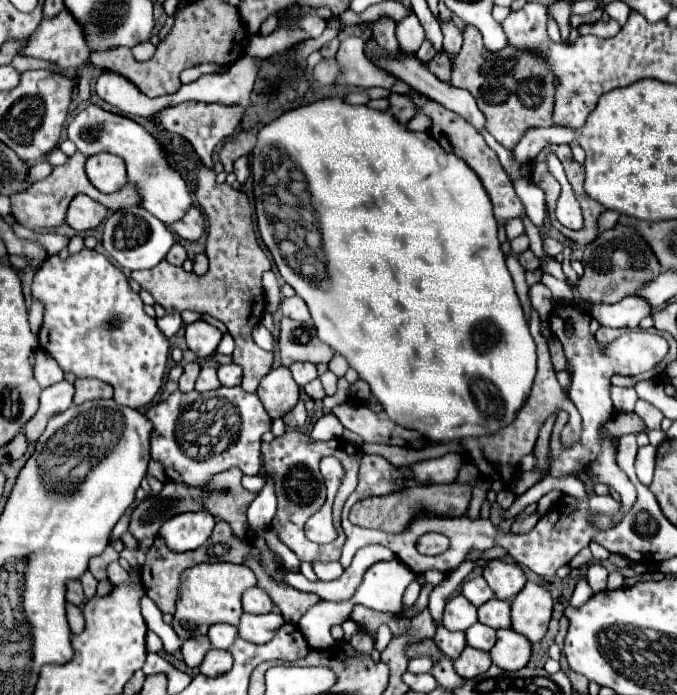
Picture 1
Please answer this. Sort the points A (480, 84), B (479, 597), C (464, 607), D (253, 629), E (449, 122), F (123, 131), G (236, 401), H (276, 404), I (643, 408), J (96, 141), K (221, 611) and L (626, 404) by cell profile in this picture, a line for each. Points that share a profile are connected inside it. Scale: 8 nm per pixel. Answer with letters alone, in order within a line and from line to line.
A
B
C
D
E
F J
G
H
I
K
L

